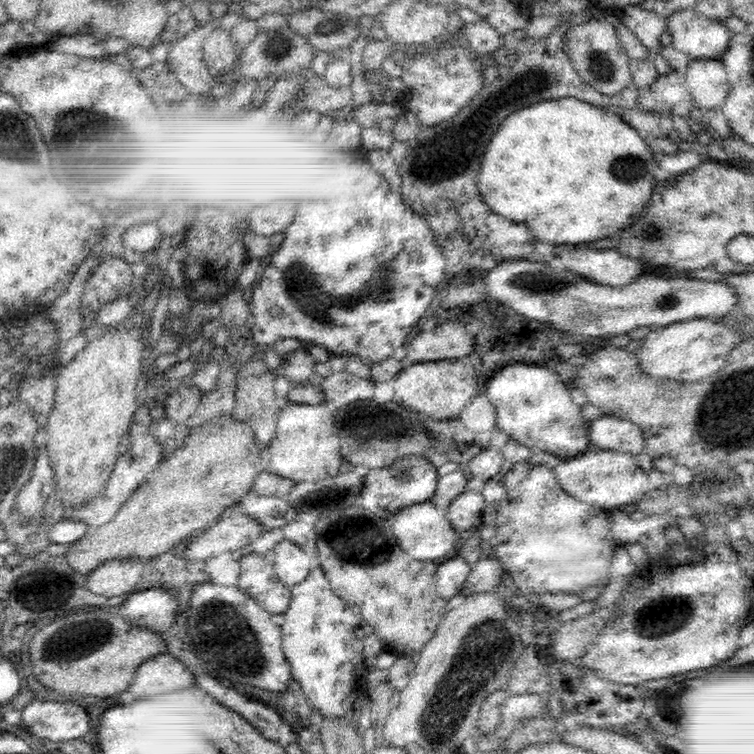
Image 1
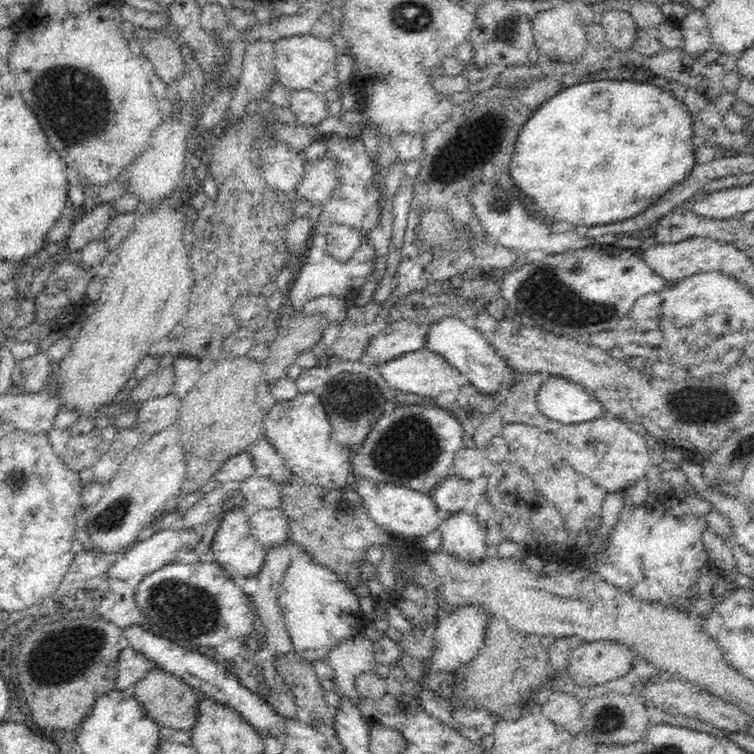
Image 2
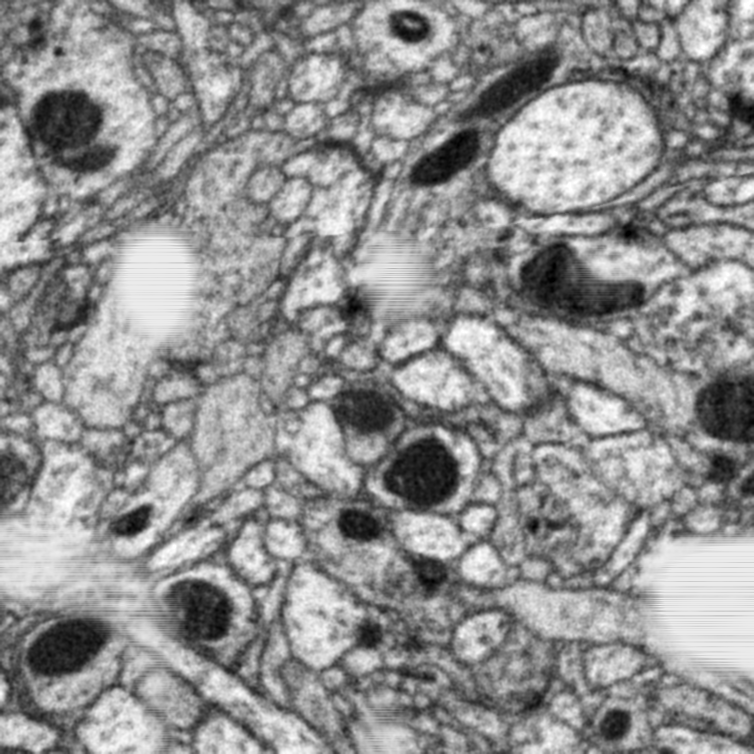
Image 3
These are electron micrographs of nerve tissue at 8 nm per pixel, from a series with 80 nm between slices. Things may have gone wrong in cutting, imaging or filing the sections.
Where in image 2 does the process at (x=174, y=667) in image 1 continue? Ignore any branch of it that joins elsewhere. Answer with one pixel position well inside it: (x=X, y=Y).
(x=132, y=667)

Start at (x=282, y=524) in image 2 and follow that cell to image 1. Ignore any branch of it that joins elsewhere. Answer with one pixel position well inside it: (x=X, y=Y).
(x=292, y=564)

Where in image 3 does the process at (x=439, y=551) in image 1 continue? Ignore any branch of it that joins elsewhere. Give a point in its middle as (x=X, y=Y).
(x=426, y=536)

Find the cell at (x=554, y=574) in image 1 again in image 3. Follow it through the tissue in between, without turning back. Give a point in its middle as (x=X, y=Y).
(x=604, y=524)

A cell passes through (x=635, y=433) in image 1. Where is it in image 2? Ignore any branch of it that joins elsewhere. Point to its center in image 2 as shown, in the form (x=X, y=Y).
(x=562, y=398)

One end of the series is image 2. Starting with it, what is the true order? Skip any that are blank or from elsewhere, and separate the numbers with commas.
2, 3, 1

